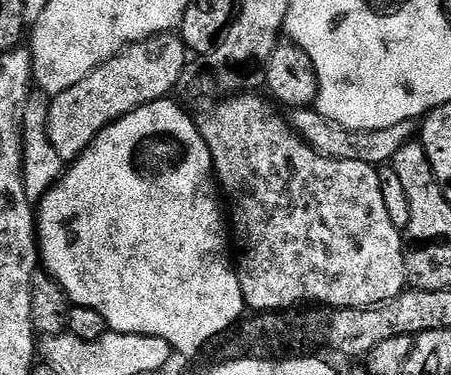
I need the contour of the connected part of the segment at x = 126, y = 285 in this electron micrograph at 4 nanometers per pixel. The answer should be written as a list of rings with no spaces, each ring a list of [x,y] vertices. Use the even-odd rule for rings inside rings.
[[[164,99],[142,105],[129,115],[117,119],[100,131],[93,139],[93,143],[89,143],[87,150],[76,161],[66,166],[61,178],[37,204],[37,253],[41,258],[42,268],[50,277],[57,279],[57,283],[61,283],[72,306],[80,305],[97,311],[101,319],[105,319],[108,330],[117,333],[153,335],[157,339],[165,339],[165,343],[169,343],[178,356],[180,353],[183,357],[191,357],[202,345],[209,344],[218,333],[225,332],[235,320],[238,322],[244,316],[242,313],[245,313],[245,306],[241,295],[241,283],[233,268],[233,253],[229,248],[229,221],[225,216],[225,205],[221,200],[221,190],[215,176],[215,164],[213,155],[209,151],[209,143],[205,143],[205,139],[199,134],[196,118],[194,116],[191,118],[177,102],[171,100],[175,99]],[[155,137],[166,138],[176,150],[181,152],[170,167],[164,168],[158,175],[148,175],[137,164],[137,158],[142,144]]]

